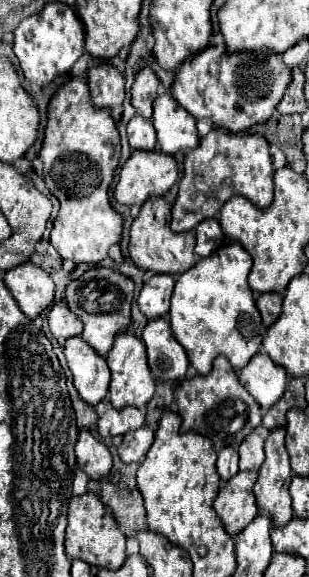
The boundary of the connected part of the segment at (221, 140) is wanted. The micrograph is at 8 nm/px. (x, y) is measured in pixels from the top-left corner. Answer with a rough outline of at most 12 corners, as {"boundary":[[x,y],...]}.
{"boundary":[[212,129],[186,155],[170,227],[196,255],[224,243],[234,195],[272,203],[270,143]]}

